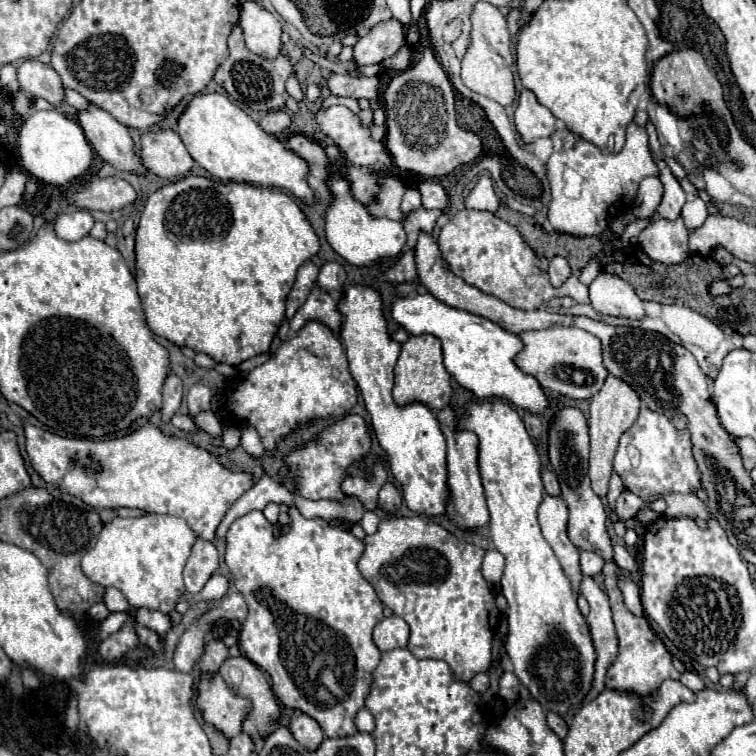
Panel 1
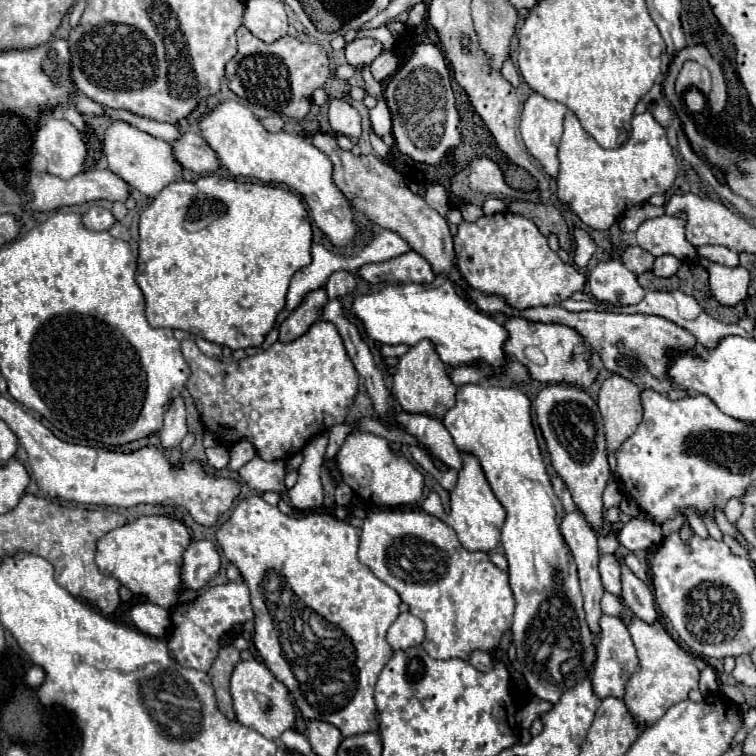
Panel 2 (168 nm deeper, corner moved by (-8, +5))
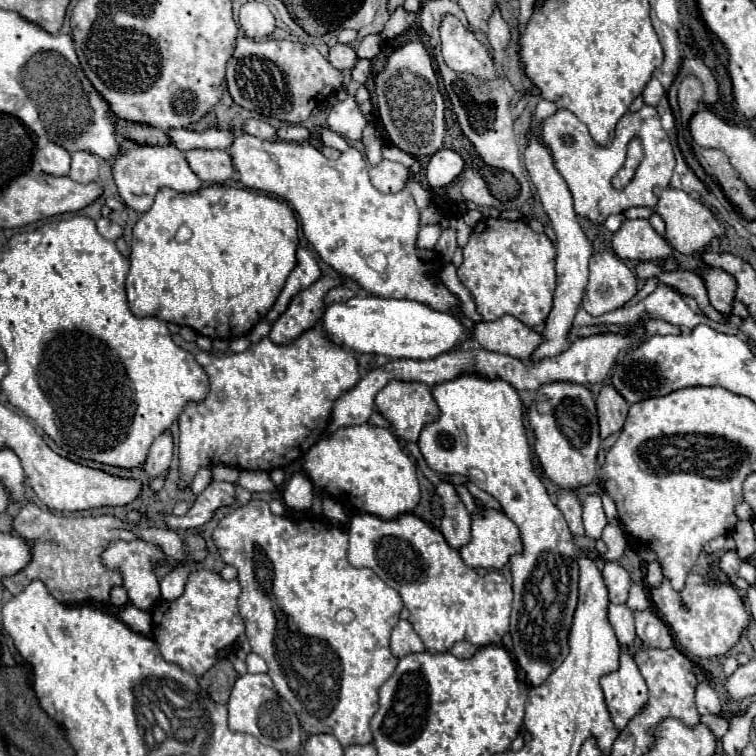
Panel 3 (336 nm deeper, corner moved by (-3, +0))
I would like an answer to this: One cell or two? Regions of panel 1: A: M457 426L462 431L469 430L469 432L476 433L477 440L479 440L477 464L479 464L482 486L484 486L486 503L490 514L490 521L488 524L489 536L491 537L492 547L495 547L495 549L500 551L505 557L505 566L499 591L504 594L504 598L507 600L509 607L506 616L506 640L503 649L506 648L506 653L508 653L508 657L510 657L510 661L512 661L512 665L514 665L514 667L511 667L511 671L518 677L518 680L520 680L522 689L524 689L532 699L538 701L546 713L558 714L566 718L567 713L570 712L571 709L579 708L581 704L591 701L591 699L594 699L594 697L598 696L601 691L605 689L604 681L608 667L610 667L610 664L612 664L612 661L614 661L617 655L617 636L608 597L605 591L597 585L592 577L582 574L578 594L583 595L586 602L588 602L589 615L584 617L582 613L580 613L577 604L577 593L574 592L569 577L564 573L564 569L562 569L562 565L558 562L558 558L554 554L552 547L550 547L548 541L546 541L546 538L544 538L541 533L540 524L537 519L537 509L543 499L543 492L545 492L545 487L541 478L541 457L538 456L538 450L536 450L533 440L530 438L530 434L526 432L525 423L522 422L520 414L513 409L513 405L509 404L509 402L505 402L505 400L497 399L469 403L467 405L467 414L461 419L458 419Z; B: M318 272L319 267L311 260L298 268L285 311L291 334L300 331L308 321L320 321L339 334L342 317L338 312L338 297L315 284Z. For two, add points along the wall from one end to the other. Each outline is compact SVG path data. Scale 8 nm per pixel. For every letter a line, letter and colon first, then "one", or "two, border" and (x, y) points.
A: two, border (585, 617), (596, 655), (593, 681), (584, 698), (585, 701)
B: two, border (315, 284), (295, 313), (287, 320)

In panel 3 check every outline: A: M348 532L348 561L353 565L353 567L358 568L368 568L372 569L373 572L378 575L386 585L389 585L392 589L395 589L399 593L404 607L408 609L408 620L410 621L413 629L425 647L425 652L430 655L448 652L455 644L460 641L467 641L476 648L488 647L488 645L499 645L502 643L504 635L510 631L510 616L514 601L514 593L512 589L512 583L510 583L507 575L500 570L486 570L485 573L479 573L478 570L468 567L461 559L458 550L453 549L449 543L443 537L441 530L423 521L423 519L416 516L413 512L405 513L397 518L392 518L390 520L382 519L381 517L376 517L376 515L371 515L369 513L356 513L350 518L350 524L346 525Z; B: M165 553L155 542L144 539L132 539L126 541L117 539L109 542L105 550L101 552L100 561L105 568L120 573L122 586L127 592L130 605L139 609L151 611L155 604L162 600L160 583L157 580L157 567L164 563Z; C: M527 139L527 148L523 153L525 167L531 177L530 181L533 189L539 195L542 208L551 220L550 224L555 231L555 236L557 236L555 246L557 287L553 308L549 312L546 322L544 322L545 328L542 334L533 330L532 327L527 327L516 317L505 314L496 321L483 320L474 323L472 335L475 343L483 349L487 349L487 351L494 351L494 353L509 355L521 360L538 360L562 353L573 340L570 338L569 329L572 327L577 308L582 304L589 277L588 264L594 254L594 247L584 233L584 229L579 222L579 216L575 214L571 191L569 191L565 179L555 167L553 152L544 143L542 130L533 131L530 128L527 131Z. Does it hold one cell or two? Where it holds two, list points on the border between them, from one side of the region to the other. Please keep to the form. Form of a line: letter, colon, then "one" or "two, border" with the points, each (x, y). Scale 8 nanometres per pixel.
A: one
B: one
C: two, border (542, 333), (543, 341), (530, 358)

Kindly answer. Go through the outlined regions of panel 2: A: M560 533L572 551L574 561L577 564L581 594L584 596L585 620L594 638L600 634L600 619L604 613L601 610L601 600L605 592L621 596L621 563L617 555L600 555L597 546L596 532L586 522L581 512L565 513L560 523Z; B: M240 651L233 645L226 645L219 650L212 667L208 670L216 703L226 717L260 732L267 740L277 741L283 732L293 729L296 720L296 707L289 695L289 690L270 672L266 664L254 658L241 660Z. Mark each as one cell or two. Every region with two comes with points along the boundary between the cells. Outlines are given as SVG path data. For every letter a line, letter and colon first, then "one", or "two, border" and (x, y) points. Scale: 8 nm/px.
A: two, border (600, 555), (598, 571), (605, 591)
B: two, border (241, 660), (233, 668), (229, 684), (235, 718)

